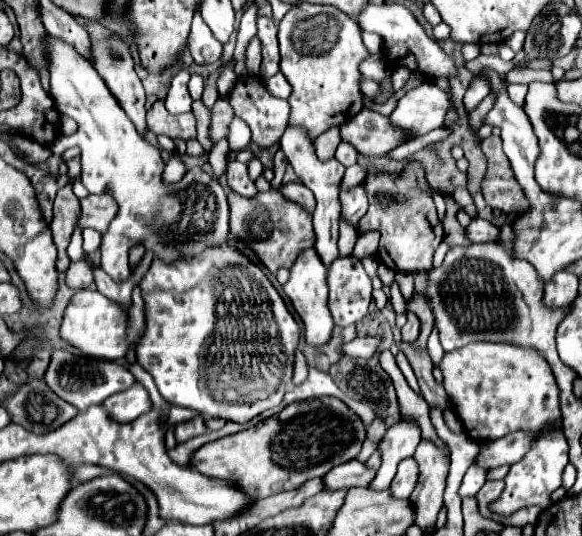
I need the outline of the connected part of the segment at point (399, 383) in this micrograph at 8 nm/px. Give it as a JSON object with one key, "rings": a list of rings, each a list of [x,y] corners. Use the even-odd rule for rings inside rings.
{"rings":[[[382,352],[382,354],[380,354],[380,364],[382,364],[382,368],[390,374],[390,378],[392,378],[392,382],[394,382],[394,388],[396,388],[396,394],[398,394],[398,402],[400,402],[400,412],[402,412],[404,416],[412,416],[412,418],[420,424],[422,438],[432,440],[436,446],[444,446],[444,442],[436,436],[436,430],[434,430],[434,426],[432,426],[432,422],[430,422],[430,416],[428,416],[430,408],[428,408],[426,400],[424,400],[420,394],[416,394],[416,392],[406,384],[406,380],[404,380],[400,368],[396,366],[394,356],[392,356],[390,352]]]}

